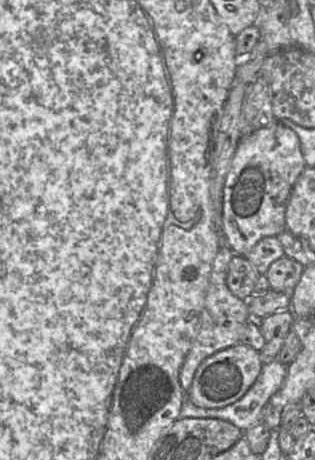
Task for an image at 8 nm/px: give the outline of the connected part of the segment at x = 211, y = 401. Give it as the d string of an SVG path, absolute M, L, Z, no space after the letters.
M242 343L222 349L206 358L197 368L191 387L186 391L187 397L192 403L201 408L221 408L239 400L254 384L259 376L264 361L260 353Z

